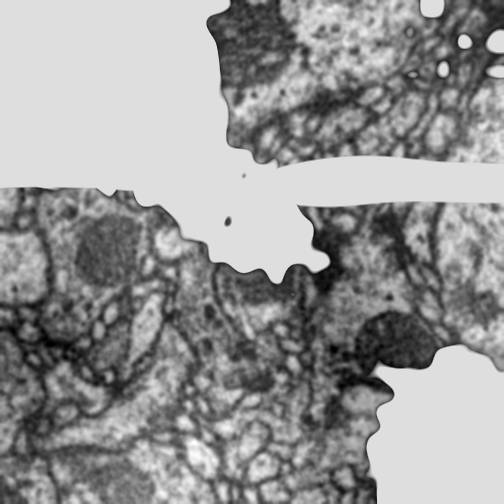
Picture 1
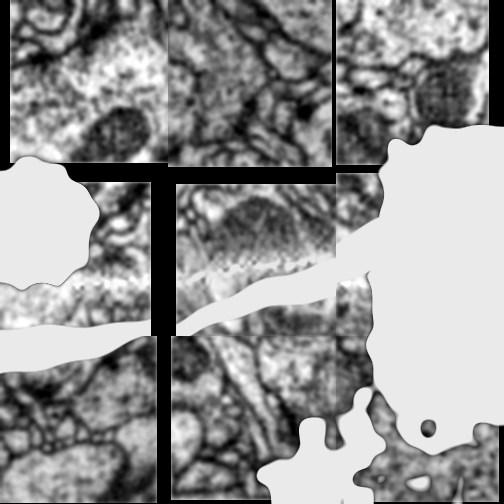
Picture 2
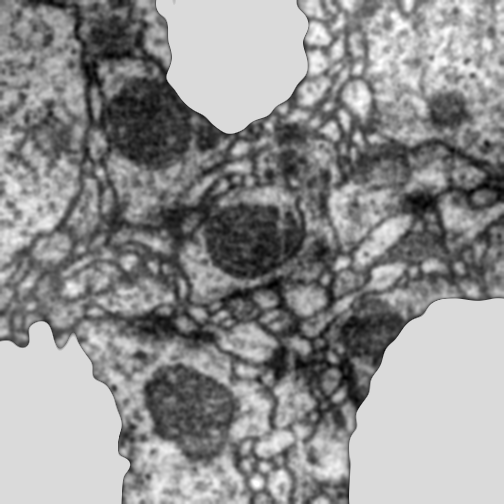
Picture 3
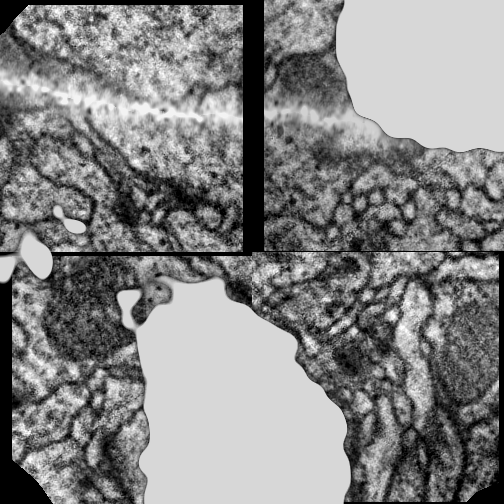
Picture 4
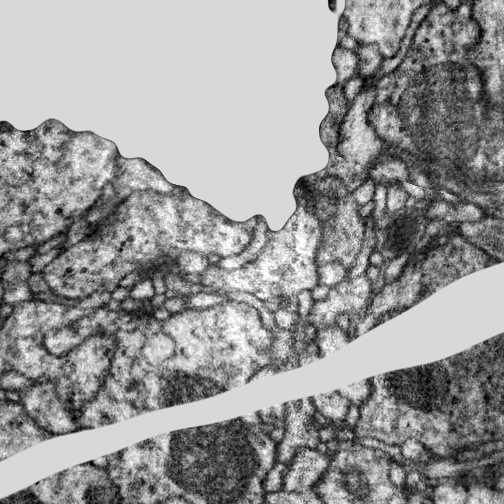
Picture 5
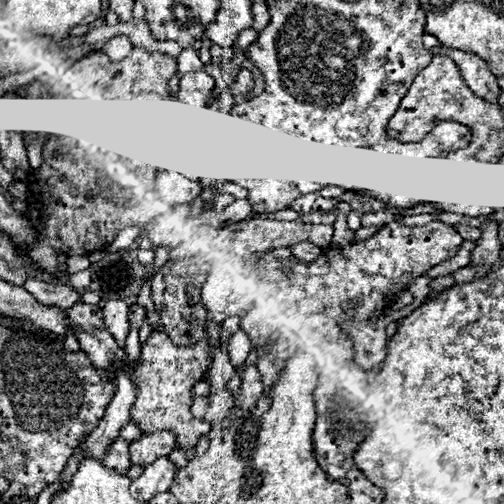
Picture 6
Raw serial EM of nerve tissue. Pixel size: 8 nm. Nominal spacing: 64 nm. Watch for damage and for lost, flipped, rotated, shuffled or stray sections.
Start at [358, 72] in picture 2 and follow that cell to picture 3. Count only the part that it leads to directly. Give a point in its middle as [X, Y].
[98, 146]

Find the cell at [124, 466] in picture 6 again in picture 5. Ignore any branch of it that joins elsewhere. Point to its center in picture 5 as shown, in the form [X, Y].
[370, 62]

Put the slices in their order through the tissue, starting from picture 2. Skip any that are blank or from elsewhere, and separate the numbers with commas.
2, 3, 1, 4, 6, 5

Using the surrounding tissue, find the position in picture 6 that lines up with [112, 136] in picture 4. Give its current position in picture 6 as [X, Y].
[426, 237]

